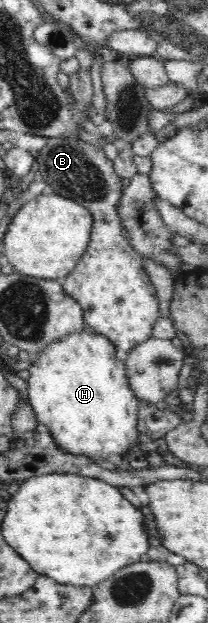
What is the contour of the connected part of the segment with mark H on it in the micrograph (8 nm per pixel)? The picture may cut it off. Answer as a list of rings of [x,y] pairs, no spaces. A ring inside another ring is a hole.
[[[85,326],[80,332],[69,334],[43,348],[29,367],[29,372],[27,400],[38,422],[50,429],[56,445],[62,451],[92,459],[107,459],[110,454],[124,456],[136,445],[140,401],[129,385],[125,362],[118,358],[116,347],[106,336],[90,331]]]

